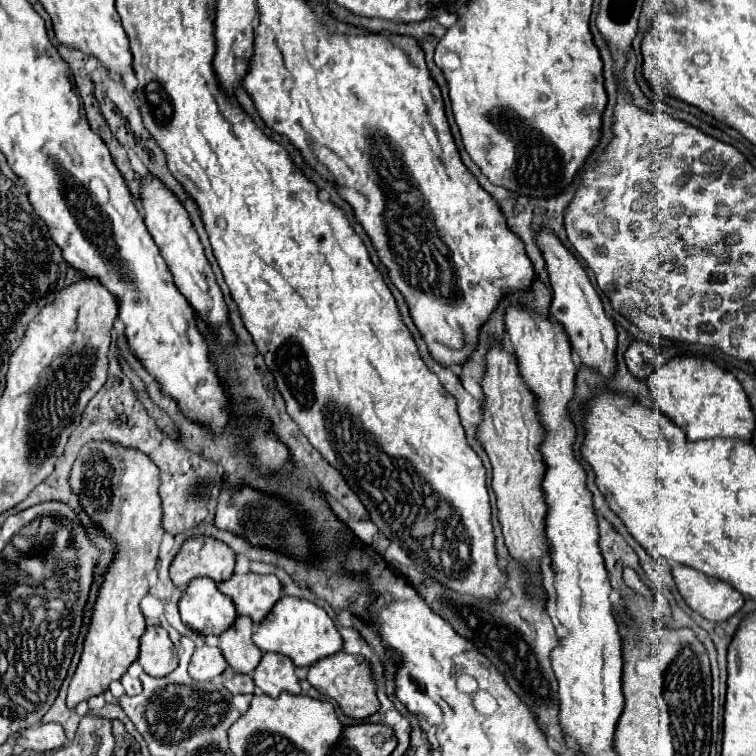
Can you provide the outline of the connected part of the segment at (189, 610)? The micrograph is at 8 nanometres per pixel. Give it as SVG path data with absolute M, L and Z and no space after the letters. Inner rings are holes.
M196 578L180 598L180 616L198 634L218 636L236 622L238 612L234 602L210 578Z

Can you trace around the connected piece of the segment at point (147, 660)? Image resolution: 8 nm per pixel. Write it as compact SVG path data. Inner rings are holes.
M162 626L146 628L140 638L138 662L150 676L166 676L178 666L174 644Z

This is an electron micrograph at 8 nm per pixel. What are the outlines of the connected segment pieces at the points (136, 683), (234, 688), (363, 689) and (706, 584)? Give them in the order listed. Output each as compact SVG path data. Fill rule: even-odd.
M124 674L120 682L122 682L122 686L124 686L124 690L126 690L128 696L134 696L134 694L140 694L140 692L142 692L140 680L138 680L138 678L132 678L130 674Z
M226 668L222 678L224 678L224 686L232 694L252 694L256 690L254 680L252 680L250 674L242 674L242 672L236 672L232 668Z
M340 652L332 658L322 658L308 670L308 682L324 696L334 698L342 712L354 720L364 720L370 714L374 714L380 708L378 696L376 696L376 682L372 676L370 664L364 660L364 656L352 656L346 652Z
M682 564L672 566L672 576L684 602L706 620L724 622L744 606L742 594L732 590L724 580L706 576Z

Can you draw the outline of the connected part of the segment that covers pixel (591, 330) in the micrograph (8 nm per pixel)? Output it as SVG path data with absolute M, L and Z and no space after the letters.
M540 228L538 230L538 244L540 244L540 250L544 252L550 282L552 282L552 290L554 290L554 300L552 300L552 306L550 306L550 314L558 322L562 322L564 330L570 336L570 344L580 354L582 364L588 364L588 366L600 370L600 374L604 378L608 378L616 370L616 358L614 358L614 352L616 352L616 326L604 314L600 294L592 286L590 278L586 276L586 272L578 264L578 260L560 244L560 240L556 236L552 236L548 230Z

